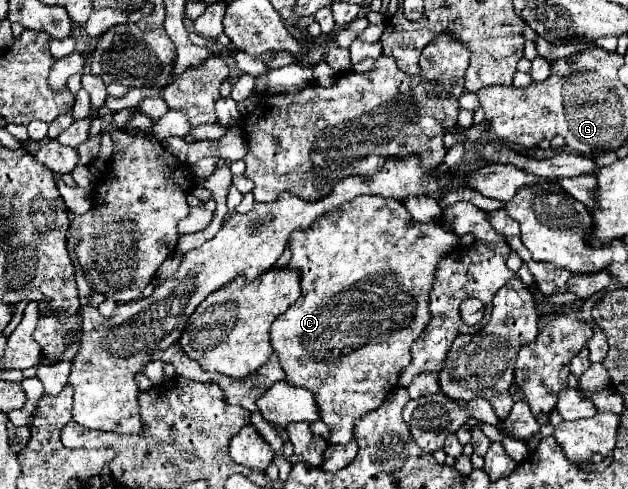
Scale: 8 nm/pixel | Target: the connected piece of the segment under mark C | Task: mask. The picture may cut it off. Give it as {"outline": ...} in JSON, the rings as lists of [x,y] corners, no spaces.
{"outline":[[[361,195],[356,200],[352,200],[350,204],[346,204],[346,208],[342,208],[342,212],[336,212],[336,216],[326,216],[326,220],[318,220],[318,224],[314,224],[314,228],[310,228],[310,232],[294,232],[288,246],[292,250],[292,260],[288,266],[300,268],[300,272],[302,272],[302,280],[300,280],[302,296],[296,300],[294,306],[290,306],[284,314],[280,314],[274,320],[274,324],[270,328],[270,340],[272,340],[274,352],[278,354],[282,368],[286,372],[286,382],[290,382],[294,386],[308,388],[318,398],[320,416],[332,430],[332,436],[328,442],[330,444],[346,444],[354,436],[354,422],[358,418],[362,418],[364,414],[380,408],[380,404],[384,402],[388,392],[398,386],[398,376],[400,376],[402,368],[406,368],[406,364],[410,362],[410,346],[422,334],[422,330],[426,328],[426,324],[430,320],[428,302],[430,302],[430,292],[434,286],[436,266],[438,266],[440,258],[444,258],[450,252],[450,248],[458,246],[458,236],[454,232],[446,230],[442,224],[414,222],[412,216],[408,214],[408,210],[404,208],[404,204],[394,198]]]}

